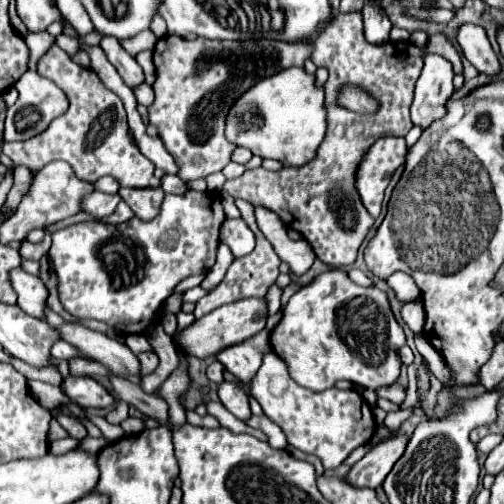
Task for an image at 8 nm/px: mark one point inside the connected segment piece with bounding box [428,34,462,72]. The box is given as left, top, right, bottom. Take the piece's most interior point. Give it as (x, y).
(439, 44)

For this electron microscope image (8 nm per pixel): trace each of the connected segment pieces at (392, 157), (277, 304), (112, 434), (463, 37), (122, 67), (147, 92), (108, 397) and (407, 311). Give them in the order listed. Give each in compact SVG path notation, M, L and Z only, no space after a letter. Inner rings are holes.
M396 136L378 138L358 162L356 168L356 190L362 198L364 208L372 218L378 218L384 190L390 182L390 176L406 160L406 140Z
M276 283L268 290L267 299L267 316L271 316L278 312L281 307L281 295L282 291L280 288L276 287Z
M86 413L86 416L93 422L102 432L103 436L110 442L118 440L125 436L120 425L110 424L104 417L94 416Z
M462 24L456 32L456 42L460 44L464 56L476 66L478 72L496 74L500 70L498 58L490 46L490 40L482 26Z
M102 36L100 40L100 46L104 50L104 54L108 56L110 64L118 70L120 78L128 84L128 86L136 86L144 80L144 74L142 74L142 68L138 66L138 62L122 48L122 44L112 38L112 36Z
M142 82L142 84L140 84L140 86L136 86L136 88L132 88L132 92L134 92L134 96L136 96L138 104L150 106L150 104L152 104L152 100L154 100L154 92L152 92L152 88L150 88L146 82Z
M68 376L62 382L62 392L76 404L84 408L106 408L114 402L112 394L92 378Z
M416 298L412 302L406 302L402 306L402 318L404 318L404 322L410 326L410 330L414 334L422 334L422 330L424 330L424 306L422 306L422 300Z

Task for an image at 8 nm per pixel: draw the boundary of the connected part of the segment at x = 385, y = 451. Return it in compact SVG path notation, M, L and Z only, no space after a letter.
M400 434L396 438L384 440L372 446L344 476L344 480L356 488L378 488L388 472L392 470L394 462L402 456L406 448L408 436Z

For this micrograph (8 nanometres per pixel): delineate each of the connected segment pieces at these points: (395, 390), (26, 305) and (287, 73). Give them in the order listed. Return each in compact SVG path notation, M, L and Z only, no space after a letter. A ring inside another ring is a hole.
M397 382L390 386L384 386L380 390L376 390L376 394L379 398L385 398L393 403L401 405L406 397L406 390Z
M14 268L10 272L10 280L12 286L18 294L18 306L40 320L46 320L46 298L48 298L48 290L44 288L44 282L38 276L32 276L28 272L24 272L22 268Z
M288 68L270 78L264 78L238 98L238 102L230 108L230 114L226 118L226 138L230 142L246 146L252 150L252 154L258 154L262 158L280 160L284 166L302 166L310 162L316 156L316 148L320 146L324 132L326 132L324 90L314 86L314 76L306 74L304 68Z

